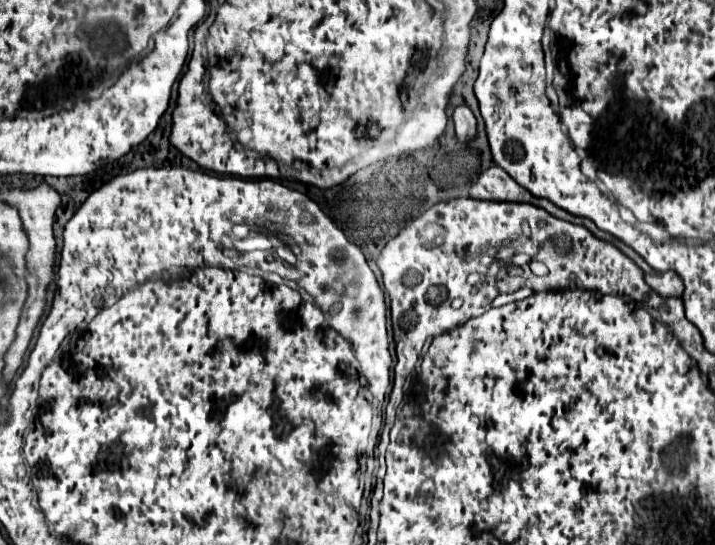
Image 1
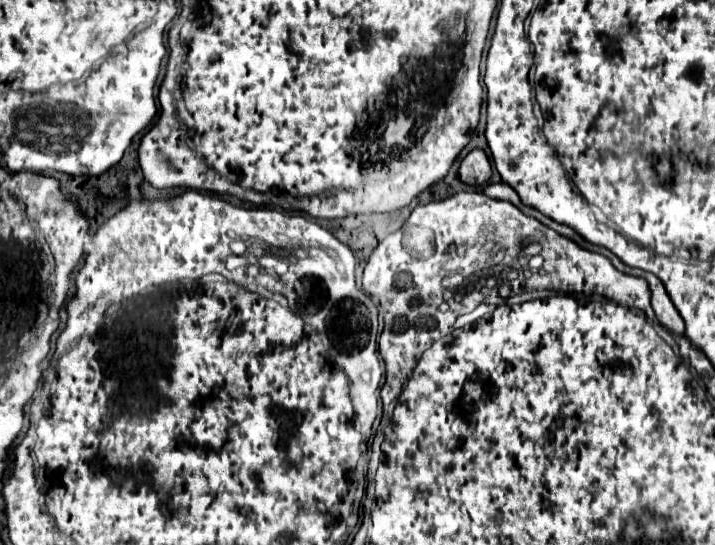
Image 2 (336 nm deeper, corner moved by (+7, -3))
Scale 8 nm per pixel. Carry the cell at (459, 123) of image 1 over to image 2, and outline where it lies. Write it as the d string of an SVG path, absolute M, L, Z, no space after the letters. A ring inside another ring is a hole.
M481 148L471 150L461 160L459 178L461 178L461 182L471 184L471 186L483 186L483 188L487 186L487 182L491 178L491 164L489 164L487 154Z

